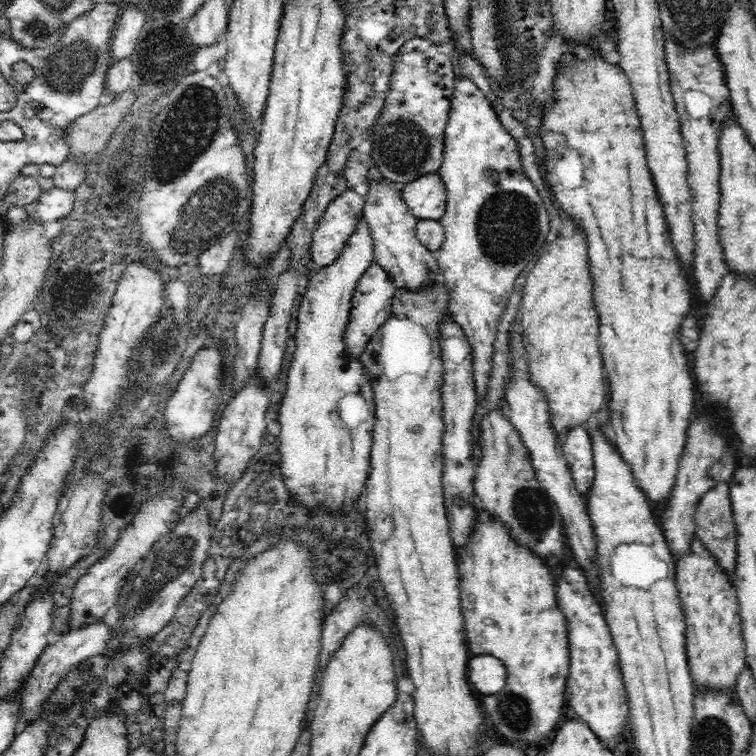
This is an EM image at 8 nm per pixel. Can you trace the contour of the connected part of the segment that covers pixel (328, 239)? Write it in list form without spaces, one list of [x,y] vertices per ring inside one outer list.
[[[350,188],[329,203],[311,240],[311,257],[318,268],[332,264],[344,250],[346,240],[363,218],[364,204],[362,189]]]

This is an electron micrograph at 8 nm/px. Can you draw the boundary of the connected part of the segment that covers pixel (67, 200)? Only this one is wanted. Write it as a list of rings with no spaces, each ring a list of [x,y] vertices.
[[[54,187],[40,194],[40,199],[27,207],[30,216],[36,217],[40,223],[61,220],[74,207],[75,191]]]

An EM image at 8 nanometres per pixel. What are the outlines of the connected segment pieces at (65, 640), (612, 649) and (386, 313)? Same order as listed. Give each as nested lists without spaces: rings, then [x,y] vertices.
[[[104,621],[82,625],[77,629],[72,629],[61,634],[60,640],[56,643],[48,645],[35,662],[32,668],[28,682],[25,684],[25,690],[22,692],[22,706],[20,706],[20,718],[18,718],[19,728],[26,726],[31,720],[34,720],[43,712],[43,702],[49,694],[56,690],[56,686],[62,682],[63,676],[74,666],[80,665],[84,660],[98,656],[98,654],[106,654],[106,648],[109,642],[114,640],[114,629]]]
[[[566,568],[558,580],[558,604],[568,622],[570,674],[566,682],[566,700],[570,708],[598,734],[600,742],[620,744],[629,702],[623,682],[621,662],[602,605],[594,598],[583,570]]]
[[[372,261],[372,264],[362,274],[357,282],[352,298],[349,321],[344,332],[344,342],[346,343],[347,353],[354,355],[359,359],[364,349],[371,347],[371,336],[381,328],[388,317],[392,315],[392,302],[394,302],[395,286],[390,274],[378,265],[378,261]]]

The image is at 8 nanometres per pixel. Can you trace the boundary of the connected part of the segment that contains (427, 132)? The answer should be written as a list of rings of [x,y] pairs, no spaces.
[[[414,37],[404,42],[401,48],[398,49],[398,52],[394,55],[393,60],[394,72],[392,72],[392,76],[390,76],[390,90],[388,90],[388,94],[386,94],[386,102],[384,106],[381,108],[381,113],[378,114],[375,120],[375,124],[370,129],[368,142],[370,142],[371,146],[368,149],[368,151],[371,155],[372,162],[378,166],[384,179],[387,178],[392,182],[402,182],[405,184],[412,182],[416,180],[418,177],[424,176],[425,174],[438,172],[440,165],[442,164],[445,128],[449,117],[449,108],[452,96],[454,95],[456,74],[454,73],[452,60],[450,60],[450,58],[448,58],[446,54],[442,54],[442,52],[438,50],[438,45],[434,44],[432,41],[428,39],[420,37]]]

